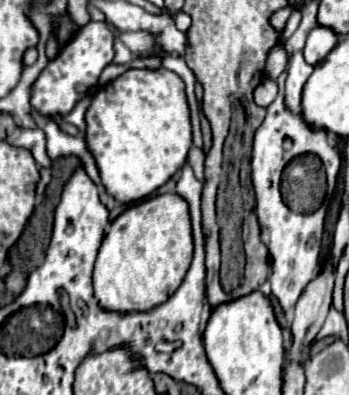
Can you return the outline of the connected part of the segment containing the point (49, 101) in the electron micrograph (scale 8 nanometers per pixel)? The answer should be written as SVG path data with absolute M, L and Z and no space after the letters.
M89 23L77 31L77 35L61 49L61 53L49 61L49 65L41 71L39 79L33 85L31 107L39 111L43 117L65 117L71 113L75 103L79 103L91 87L97 85L101 71L113 61L113 31L107 23Z

